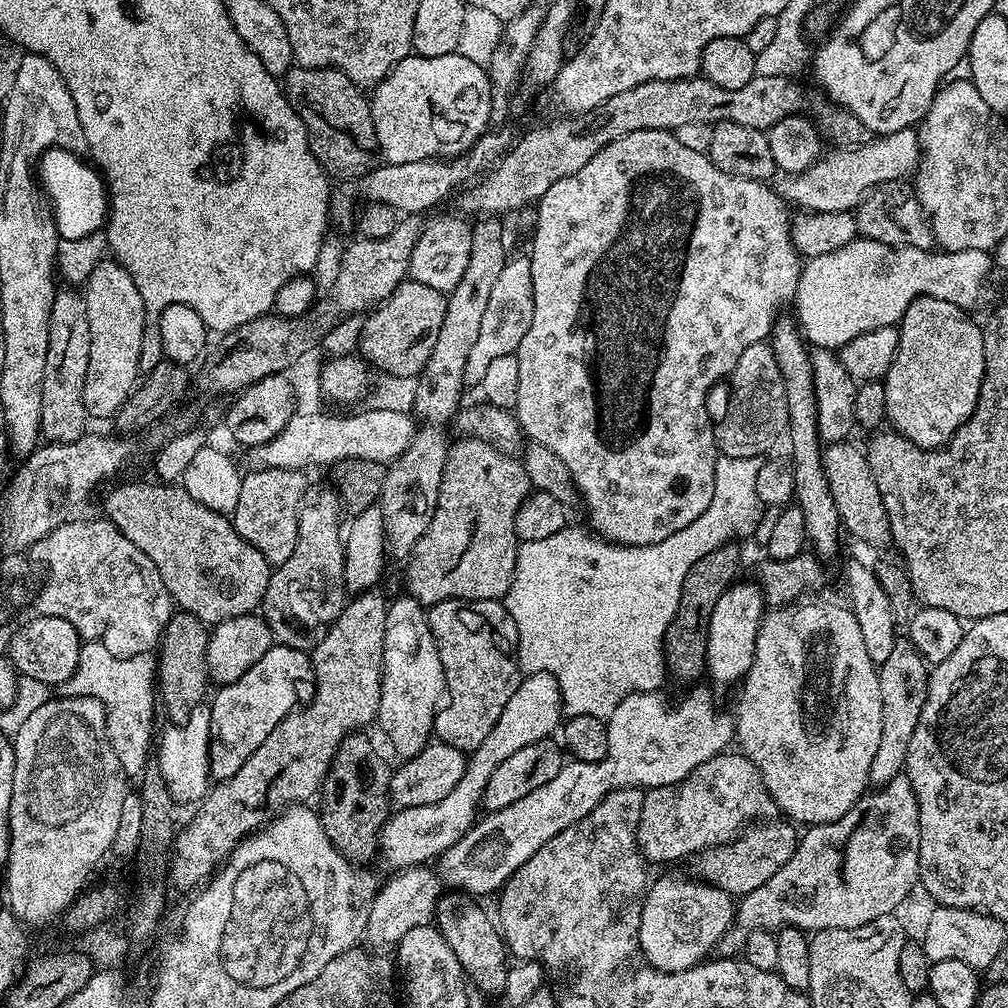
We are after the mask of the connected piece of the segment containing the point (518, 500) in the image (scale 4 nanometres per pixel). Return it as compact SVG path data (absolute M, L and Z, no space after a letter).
M460 438L449 447L448 461L444 464L444 473L442 474L442 486L438 490L438 506L426 534L418 538L414 546L412 555L407 557L406 564L406 592L412 599L420 601L425 606L431 606L442 602L443 600L500 600L507 597L510 586L512 585L512 575L516 569L516 549L518 541L516 538L516 515L522 506L522 502L528 499L533 491L530 478L527 477L523 463L516 456L508 456L505 452L500 452L494 446L490 446L481 440L471 438Z

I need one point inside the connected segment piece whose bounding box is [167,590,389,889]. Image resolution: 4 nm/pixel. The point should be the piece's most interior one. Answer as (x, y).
(290, 767)

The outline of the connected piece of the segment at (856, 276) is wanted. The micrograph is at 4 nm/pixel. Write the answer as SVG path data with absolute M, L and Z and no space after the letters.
M857 238L840 249L809 259L801 267L794 301L794 316L805 341L813 349L839 350L846 342L858 338L858 334L899 325L910 302L914 302L920 296L942 298L942 302L950 302L959 308L972 310L983 298L984 283L991 272L994 272L993 257L982 250L945 252L924 248L898 248L894 244Z

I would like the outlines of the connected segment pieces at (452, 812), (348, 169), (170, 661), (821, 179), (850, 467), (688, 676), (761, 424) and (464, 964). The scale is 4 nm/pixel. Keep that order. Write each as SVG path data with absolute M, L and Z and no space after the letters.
M527 673L521 679L518 690L514 690L510 702L506 702L498 722L494 722L494 730L490 730L482 746L478 746L467 757L465 773L454 790L438 802L409 808L397 807L389 815L378 837L379 855L384 855L385 862L392 870L403 870L427 865L450 850L450 846L454 846L454 842L458 842L458 838L462 838L462 834L466 834L466 830L476 823L486 782L490 782L494 770L498 770L498 766L502 766L502 762L506 762L506 758L510 758L517 750L530 746L530 742L549 739L553 735L552 731L561 727L563 716L564 703L560 697L560 687L552 673Z
M293 66L282 77L282 87L292 109L306 126L308 149L329 177L359 178L370 174L381 163L369 97L342 70Z
M177 611L170 622L166 622L160 635L156 656L158 704L163 715L165 712L173 724L182 723L188 719L194 706L205 703L204 691L210 688L208 672L204 668L209 631L209 625L203 624L194 614Z
M903 128L897 132L877 135L865 145L837 147L829 156L828 153L821 155L804 172L781 175L774 187L785 202L792 206L797 204L796 208L800 210L852 212L873 188L911 177L919 163L920 138L917 129Z
M852 443L830 444L823 449L822 466L826 482L830 486L834 506L838 506L843 531L847 535L849 532L854 539L861 540L864 544L873 544L874 547L880 548L891 541L890 522L882 502L882 494L878 494L878 482L874 482L870 474L865 449Z
M729 542L710 550L706 558L698 558L694 566L690 566L690 574L686 574L686 582L682 582L682 598L680 609L664 635L664 666L669 677L672 676L683 686L692 686L701 675L705 675L708 659L708 631L710 630L710 614L714 614L714 606L718 606L718 598L737 579L736 567L740 564L740 552L735 543Z
M761 342L746 346L734 366L726 384L732 387L728 396L728 413L724 421L715 425L716 446L723 455L730 458L760 458L776 444L776 439L788 431L788 407L786 386L782 382L782 370L774 362L771 343Z
M459 890L445 891L436 904L434 926L442 934L446 946L454 950L460 963L460 971L470 984L488 998L499 997L506 986L506 974L510 967L510 953L495 919L488 917L479 899Z

